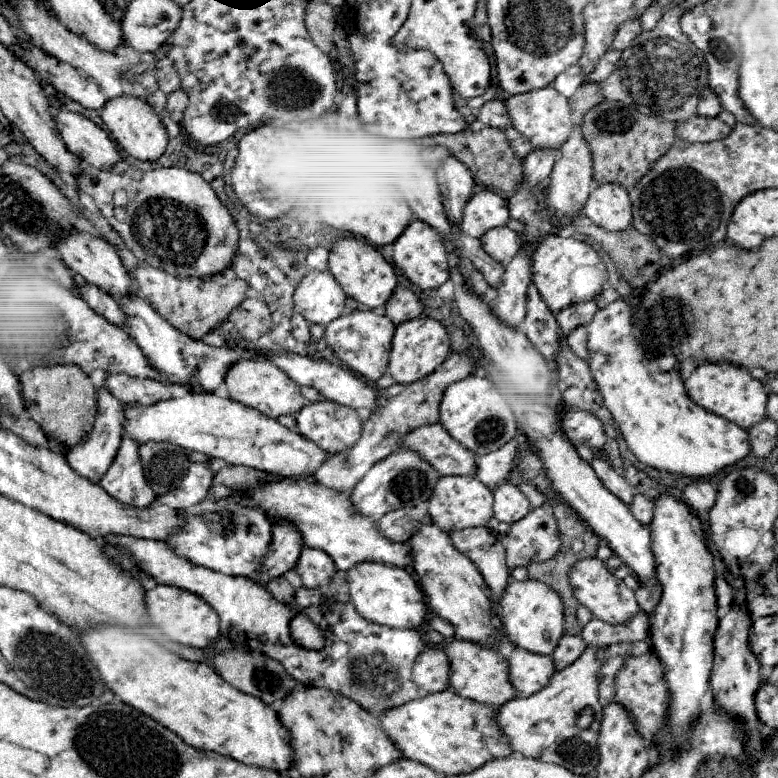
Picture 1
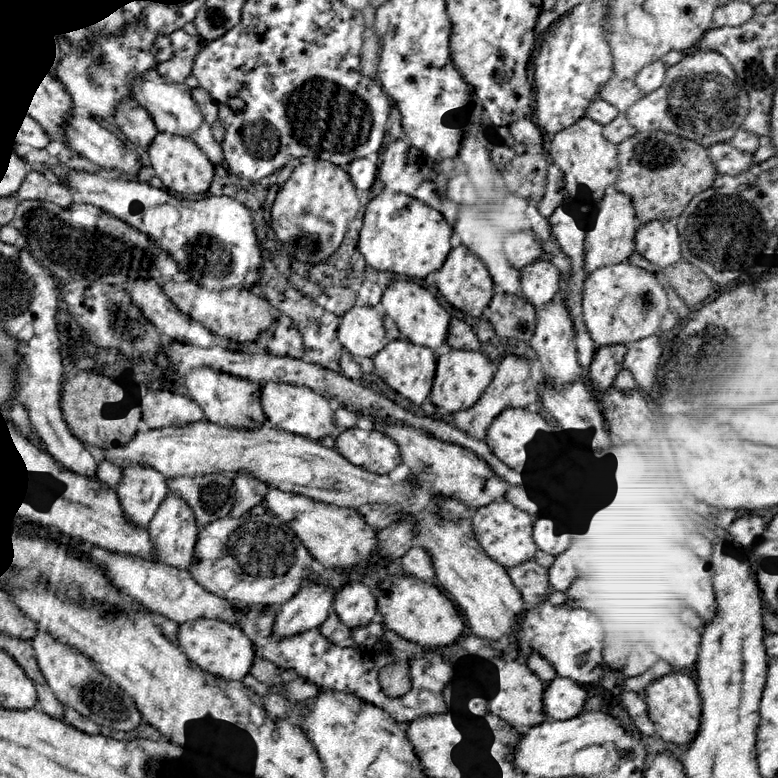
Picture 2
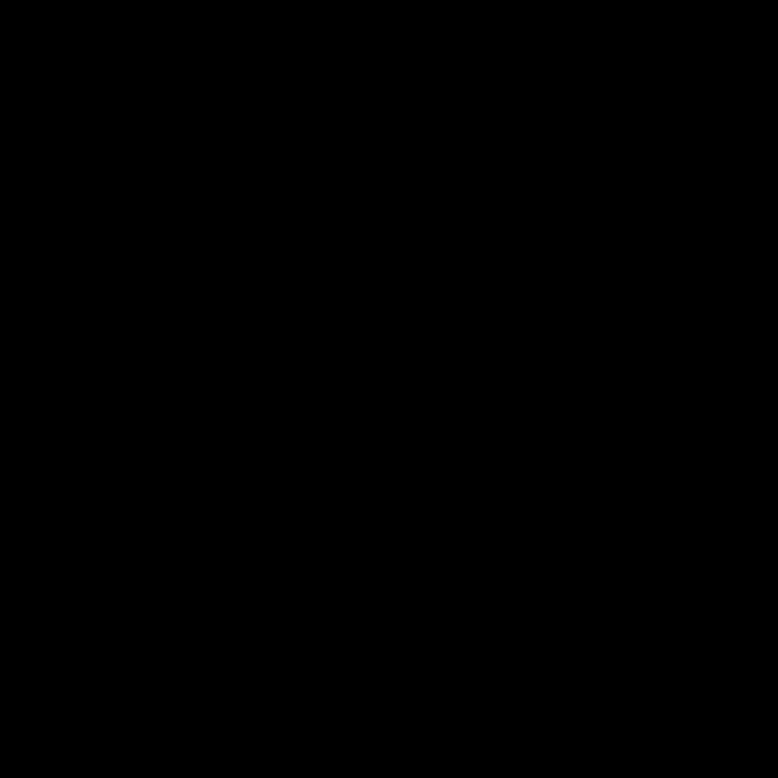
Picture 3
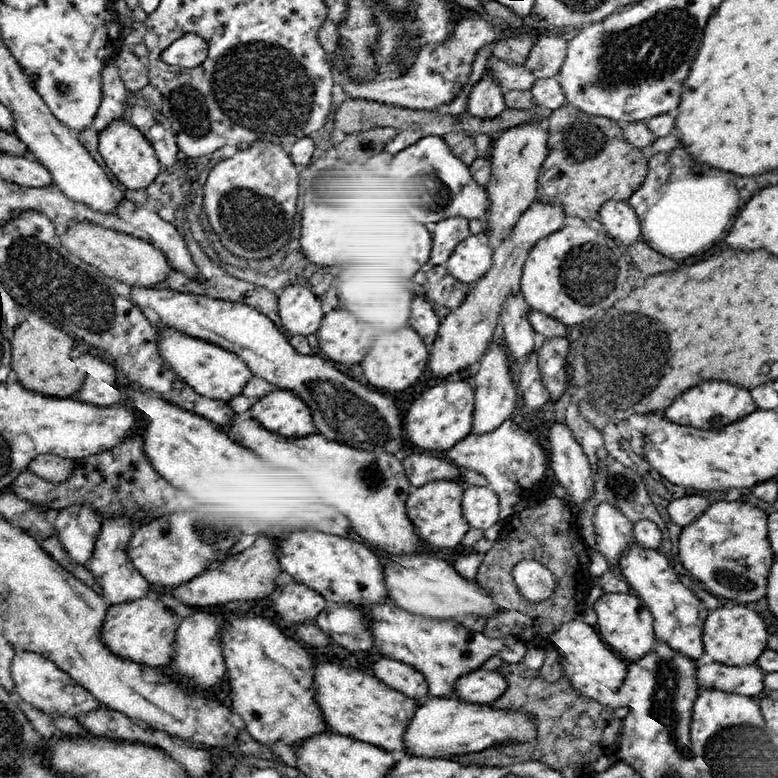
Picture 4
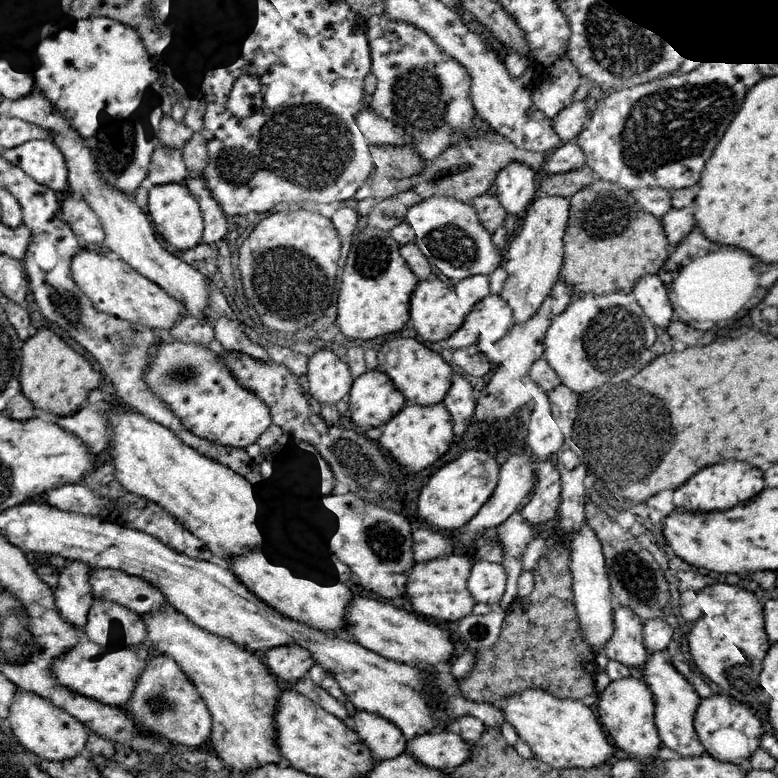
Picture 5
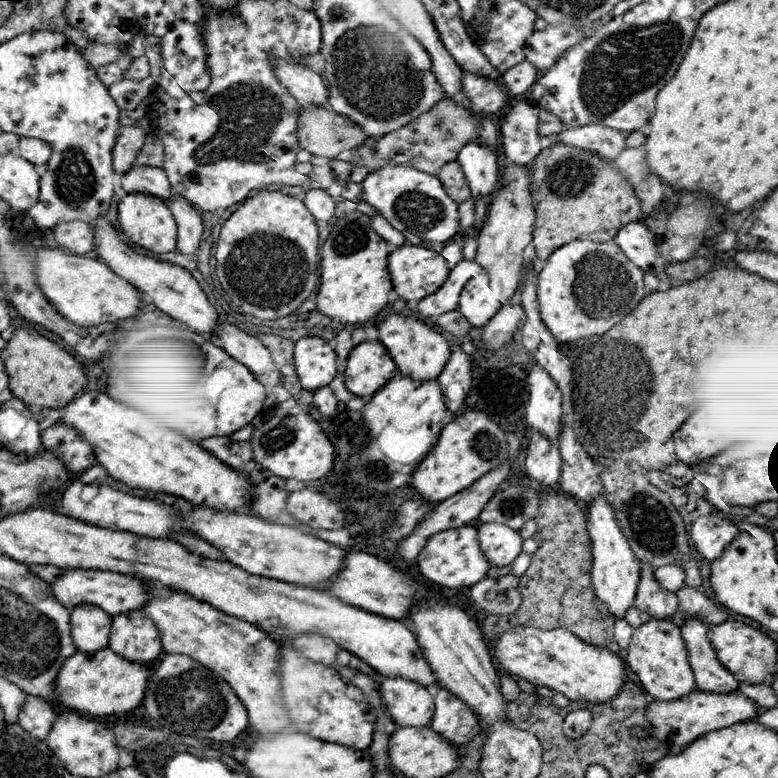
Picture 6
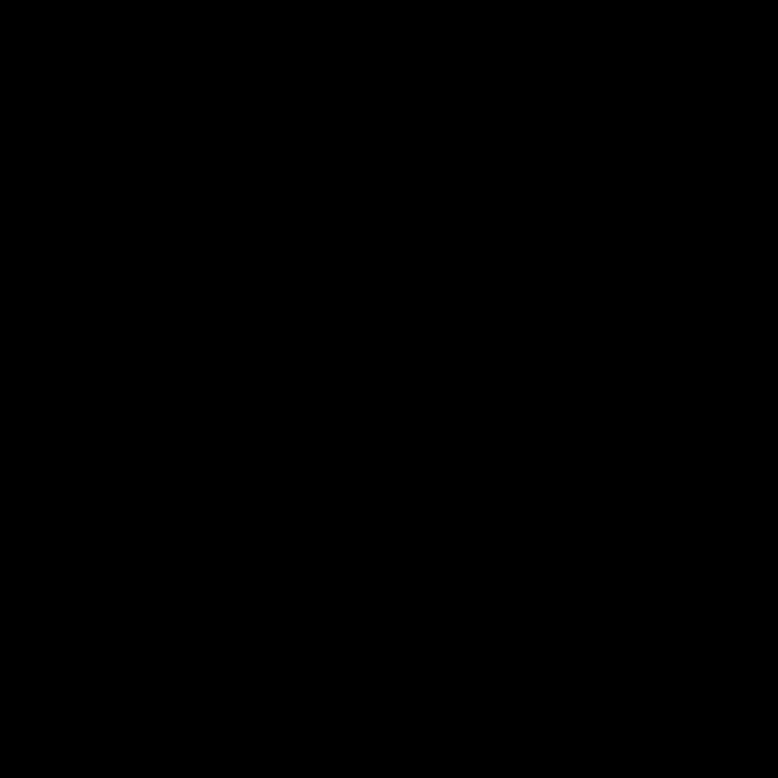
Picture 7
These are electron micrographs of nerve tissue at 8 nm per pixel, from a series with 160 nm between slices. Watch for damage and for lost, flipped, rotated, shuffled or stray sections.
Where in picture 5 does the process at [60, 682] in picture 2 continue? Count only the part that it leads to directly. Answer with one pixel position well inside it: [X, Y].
[53, 735]

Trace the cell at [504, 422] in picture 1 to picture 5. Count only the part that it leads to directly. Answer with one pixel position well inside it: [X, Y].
[458, 491]

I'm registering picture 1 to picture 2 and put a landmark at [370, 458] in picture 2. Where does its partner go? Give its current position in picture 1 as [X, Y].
[322, 430]

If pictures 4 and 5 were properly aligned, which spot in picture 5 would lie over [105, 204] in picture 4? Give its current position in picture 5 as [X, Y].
[144, 251]

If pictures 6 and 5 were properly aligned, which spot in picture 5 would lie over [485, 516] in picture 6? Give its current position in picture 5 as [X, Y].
[475, 558]

